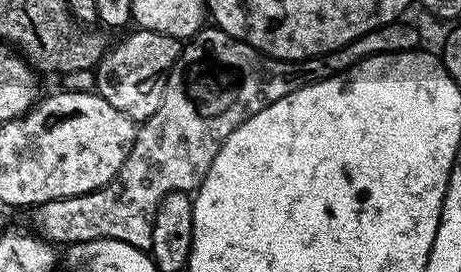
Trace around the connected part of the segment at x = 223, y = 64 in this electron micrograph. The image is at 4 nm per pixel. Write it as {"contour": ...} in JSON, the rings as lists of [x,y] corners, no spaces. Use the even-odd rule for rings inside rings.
{"contour":[[[396,20],[353,40],[348,46],[334,50],[331,54],[319,54],[315,58],[306,58],[303,62],[286,62],[280,58],[268,58],[260,50],[254,50],[247,42],[229,36],[218,28],[204,28],[180,49],[179,58],[175,62],[171,75],[167,77],[165,100],[161,100],[161,108],[149,116],[136,129],[135,143],[125,156],[125,164],[117,172],[109,184],[97,188],[81,196],[69,196],[61,200],[49,200],[45,204],[34,207],[34,233],[46,242],[70,248],[76,242],[92,242],[98,238],[121,240],[138,250],[150,251],[153,240],[153,220],[157,216],[157,208],[161,200],[170,194],[198,191],[199,185],[205,180],[209,168],[213,168],[213,160],[217,160],[217,152],[221,152],[221,144],[229,140],[229,136],[249,116],[261,112],[261,108],[269,108],[277,100],[281,100],[289,92],[309,82],[320,82],[338,74],[344,74],[349,67],[356,66],[361,60],[371,58],[374,54],[400,54],[420,49],[419,30],[404,20]]]}

